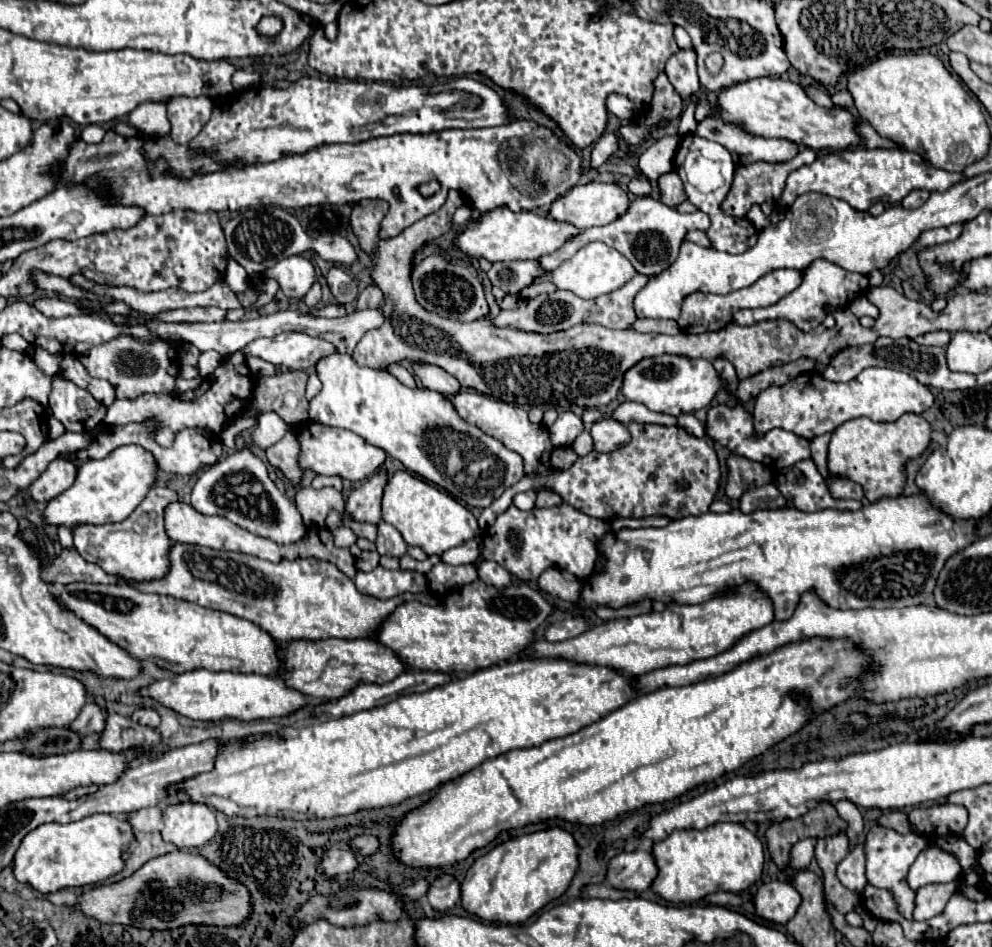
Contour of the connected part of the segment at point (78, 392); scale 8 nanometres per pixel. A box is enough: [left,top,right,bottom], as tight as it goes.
[49,376,107,432]

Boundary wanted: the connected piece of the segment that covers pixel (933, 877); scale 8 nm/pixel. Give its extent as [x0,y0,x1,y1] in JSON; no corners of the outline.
[907,846,961,890]

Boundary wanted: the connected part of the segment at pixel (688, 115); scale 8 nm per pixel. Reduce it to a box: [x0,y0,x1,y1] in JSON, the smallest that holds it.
[679,100,697,136]

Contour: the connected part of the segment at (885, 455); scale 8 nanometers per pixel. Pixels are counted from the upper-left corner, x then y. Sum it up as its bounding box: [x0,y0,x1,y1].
[829,414,931,502]

